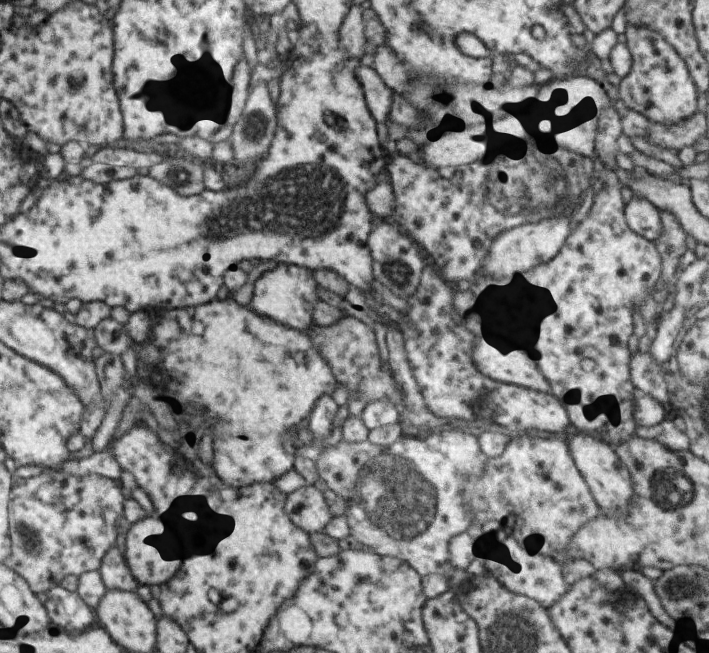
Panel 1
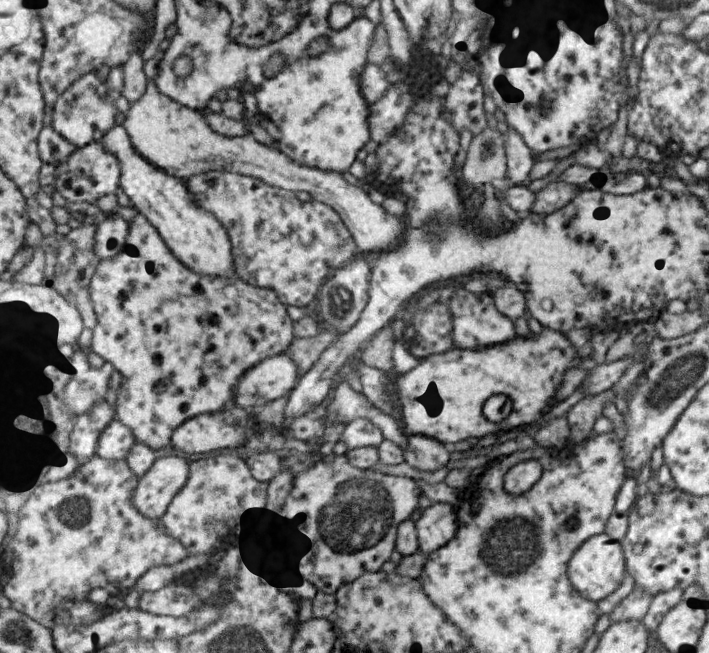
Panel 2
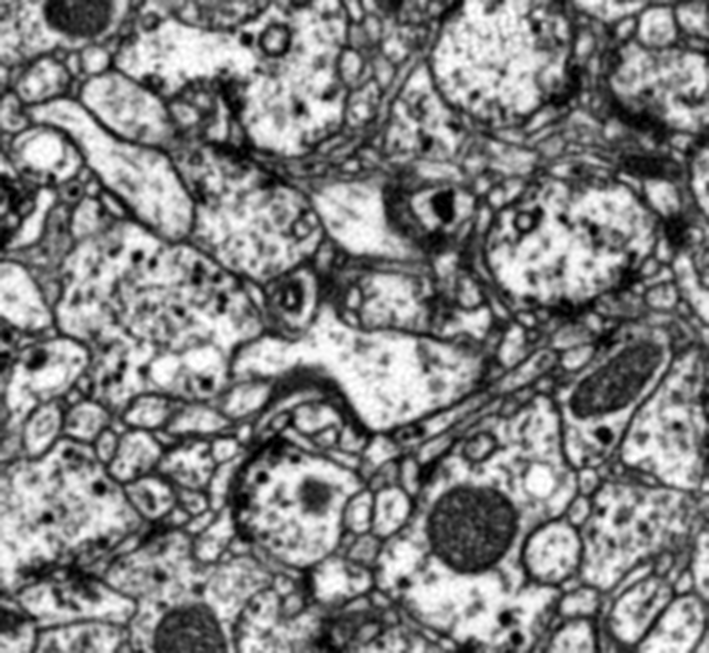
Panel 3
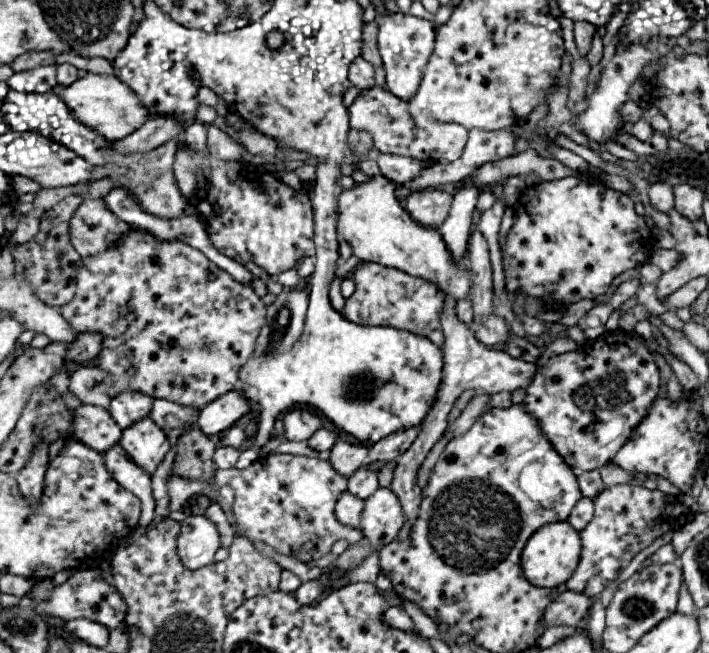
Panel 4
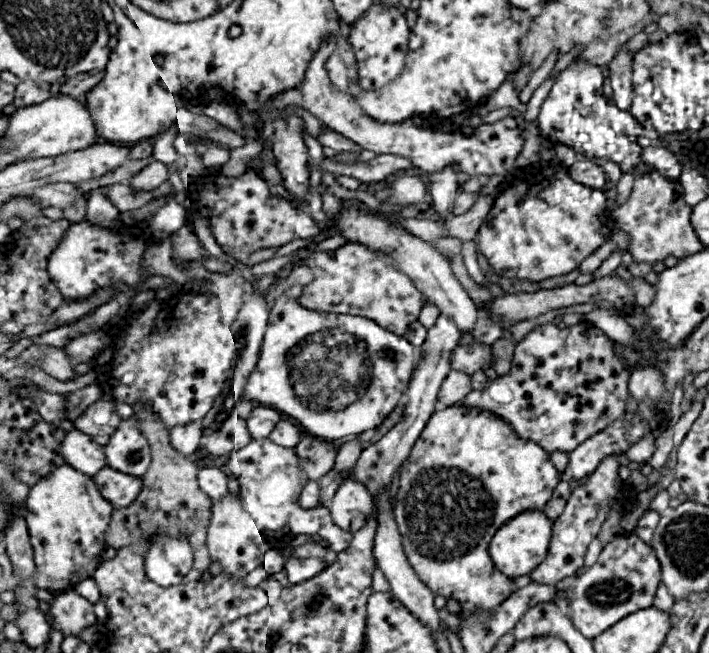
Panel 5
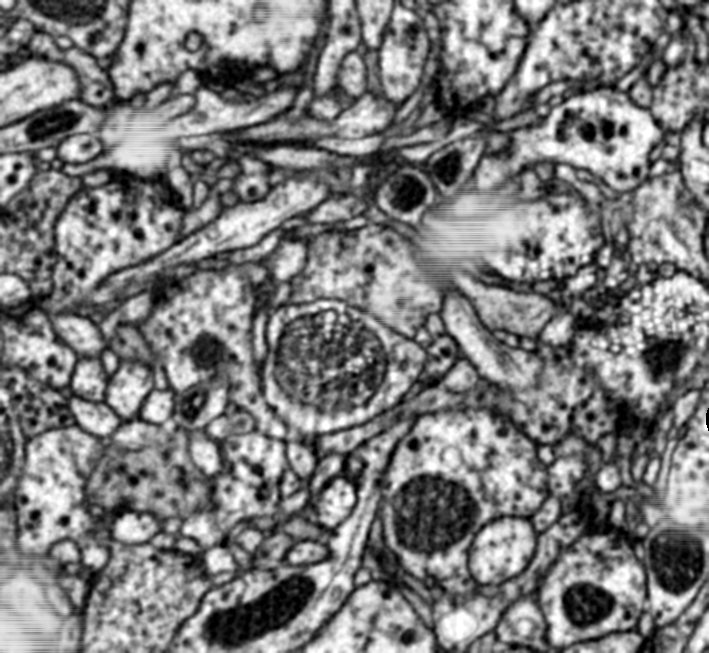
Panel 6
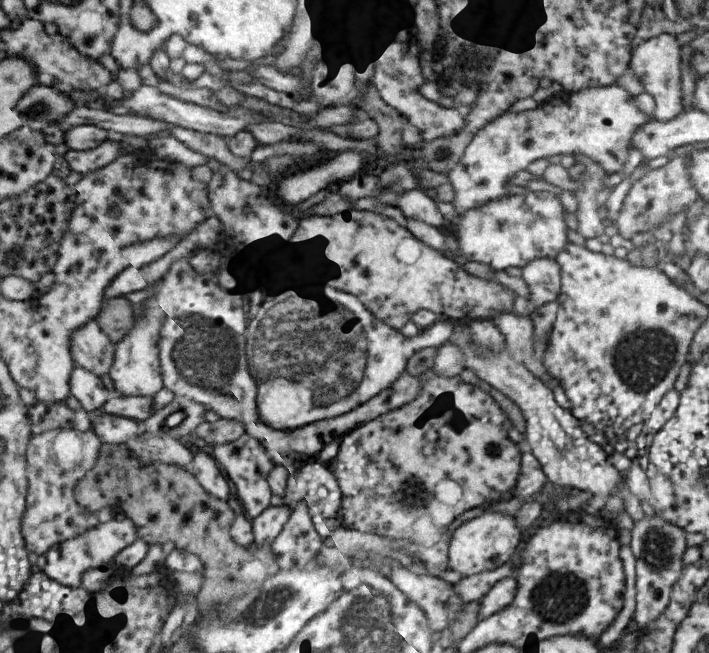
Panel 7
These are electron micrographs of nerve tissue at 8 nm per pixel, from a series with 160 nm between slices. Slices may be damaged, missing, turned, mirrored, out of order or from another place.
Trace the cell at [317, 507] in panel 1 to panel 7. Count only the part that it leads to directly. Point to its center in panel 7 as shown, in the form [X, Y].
[315, 487]

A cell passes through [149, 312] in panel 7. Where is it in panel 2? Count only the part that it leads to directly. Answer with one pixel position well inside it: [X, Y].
[166, 477]

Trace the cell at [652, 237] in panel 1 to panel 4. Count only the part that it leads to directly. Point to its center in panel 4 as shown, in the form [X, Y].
[92, 225]

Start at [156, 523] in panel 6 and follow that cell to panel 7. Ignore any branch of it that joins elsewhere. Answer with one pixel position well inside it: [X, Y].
[96, 548]

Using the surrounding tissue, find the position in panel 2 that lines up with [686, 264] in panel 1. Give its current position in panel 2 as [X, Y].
[60, 288]

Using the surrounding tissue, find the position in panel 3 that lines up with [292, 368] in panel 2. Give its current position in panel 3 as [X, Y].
[253, 347]

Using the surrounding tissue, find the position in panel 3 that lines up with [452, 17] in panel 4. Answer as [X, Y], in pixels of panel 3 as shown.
[452, 17]

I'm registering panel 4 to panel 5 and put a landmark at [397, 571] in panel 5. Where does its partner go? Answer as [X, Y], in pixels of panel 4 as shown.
[420, 583]

